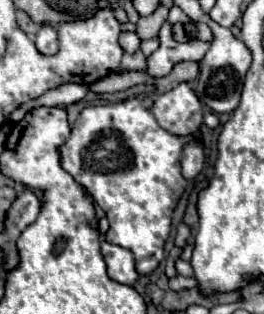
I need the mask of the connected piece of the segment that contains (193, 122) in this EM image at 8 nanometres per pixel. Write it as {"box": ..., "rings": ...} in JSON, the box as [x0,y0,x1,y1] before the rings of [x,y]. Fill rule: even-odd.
{"box":[153,83,203,137],"rings":[[[187,83],[177,85],[171,93],[157,95],[153,113],[165,131],[181,137],[193,137],[203,123],[201,103]]]}

